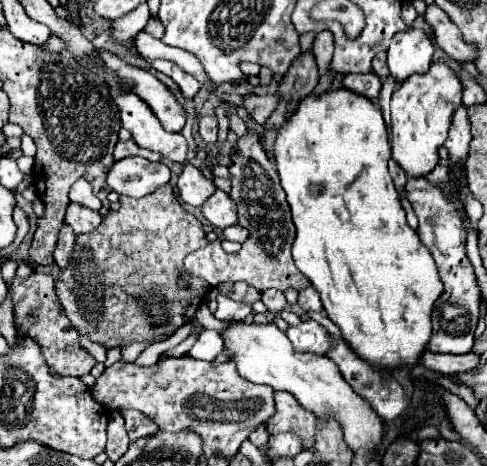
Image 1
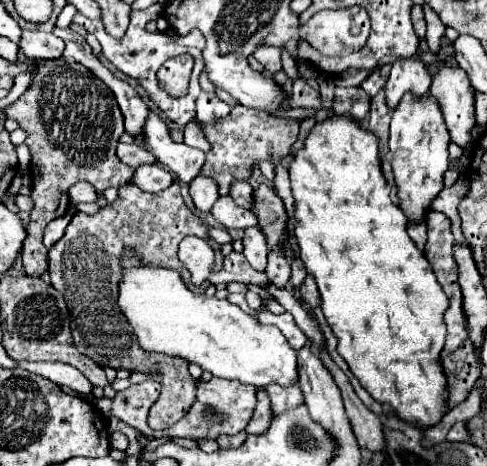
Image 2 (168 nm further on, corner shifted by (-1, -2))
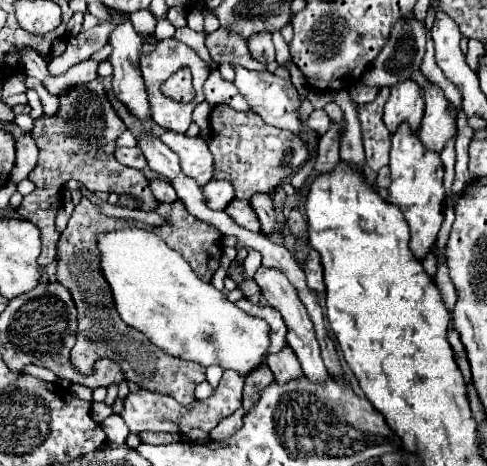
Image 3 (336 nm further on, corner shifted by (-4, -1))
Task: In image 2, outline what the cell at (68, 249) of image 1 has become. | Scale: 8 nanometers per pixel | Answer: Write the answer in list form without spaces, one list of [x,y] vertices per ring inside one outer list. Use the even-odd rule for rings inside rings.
[[[63,215],[63,217],[59,217],[59,219],[53,219],[53,223],[49,223],[49,225],[45,227],[43,243],[45,243],[49,249],[65,235],[65,229],[67,229],[69,221],[71,221],[71,217],[69,217],[69,215]]]

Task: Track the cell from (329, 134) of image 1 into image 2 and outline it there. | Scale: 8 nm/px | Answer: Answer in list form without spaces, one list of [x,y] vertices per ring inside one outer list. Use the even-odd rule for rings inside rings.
[[[331,115],[315,123],[303,141],[303,149],[293,155],[289,175],[295,199],[299,259],[317,281],[323,315],[339,339],[337,351],[347,361],[351,373],[375,401],[389,405],[401,419],[431,427],[445,415],[447,385],[439,353],[445,343],[443,311],[449,307],[449,299],[439,287],[427,257],[407,235],[405,213],[389,199],[377,141],[379,137],[359,127],[359,123]]]

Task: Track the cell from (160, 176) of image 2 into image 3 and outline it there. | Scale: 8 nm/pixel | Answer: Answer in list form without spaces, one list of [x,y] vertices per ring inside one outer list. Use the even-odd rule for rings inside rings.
[[[154,178],[154,180],[150,182],[150,188],[152,188],[154,198],[156,198],[158,202],[174,202],[174,200],[178,200],[176,190],[174,190],[172,184],[170,184],[168,180],[164,180],[164,178]]]

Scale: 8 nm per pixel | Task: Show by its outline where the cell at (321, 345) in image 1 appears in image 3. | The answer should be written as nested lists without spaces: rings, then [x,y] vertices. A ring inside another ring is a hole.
[[[242,298],[236,302],[236,306],[244,312],[248,312],[250,316],[258,316],[258,318],[264,318],[264,320],[270,326],[270,352],[278,352],[284,348],[286,344],[286,322],[284,318],[280,316],[278,310],[274,310],[272,306],[258,306],[258,304],[252,304],[250,300]]]

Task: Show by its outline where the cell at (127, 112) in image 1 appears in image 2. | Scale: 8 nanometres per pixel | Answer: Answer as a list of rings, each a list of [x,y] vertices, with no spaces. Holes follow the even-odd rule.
[[[149,111],[147,123],[143,127],[141,145],[157,157],[159,163],[169,167],[181,181],[189,183],[195,179],[205,163],[205,155],[199,149],[193,149],[185,143],[175,143],[169,137],[167,123],[155,113]]]

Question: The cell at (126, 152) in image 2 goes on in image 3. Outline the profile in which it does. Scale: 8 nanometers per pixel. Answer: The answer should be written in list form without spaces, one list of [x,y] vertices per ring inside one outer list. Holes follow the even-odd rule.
[[[134,146],[134,148],[116,148],[114,150],[114,158],[120,164],[128,166],[128,168],[142,170],[146,166],[146,158],[144,158],[144,154],[142,154],[142,150],[138,146]]]

